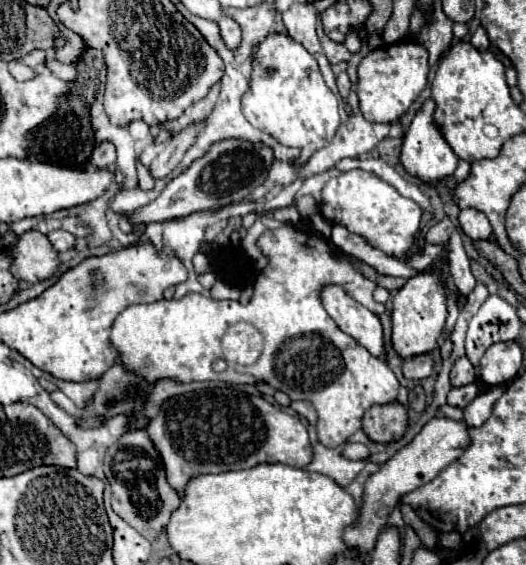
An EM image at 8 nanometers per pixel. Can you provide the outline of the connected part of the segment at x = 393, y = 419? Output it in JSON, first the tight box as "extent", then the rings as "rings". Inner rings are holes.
{"extent":[363,403,407,443],"rings":[[[401,403],[373,405],[363,417],[363,431],[375,443],[399,441],[407,429],[407,409]]]}

